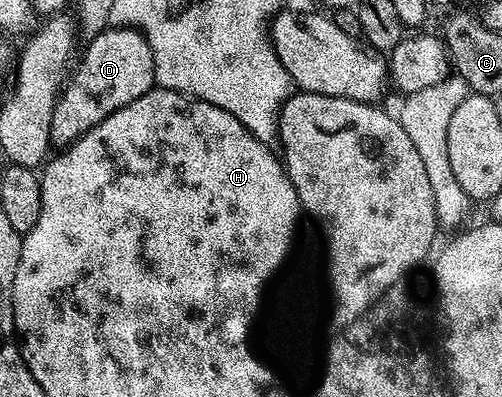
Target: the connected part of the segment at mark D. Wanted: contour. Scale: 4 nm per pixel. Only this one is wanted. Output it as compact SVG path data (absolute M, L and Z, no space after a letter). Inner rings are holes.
M112 24L87 39L86 46L80 63L79 58L75 63L76 71L74 66L56 99L54 116L50 120L50 140L56 148L78 141L87 130L102 124L106 116L118 112L118 108L126 108L126 104L153 89L156 80L150 44L139 29Z

